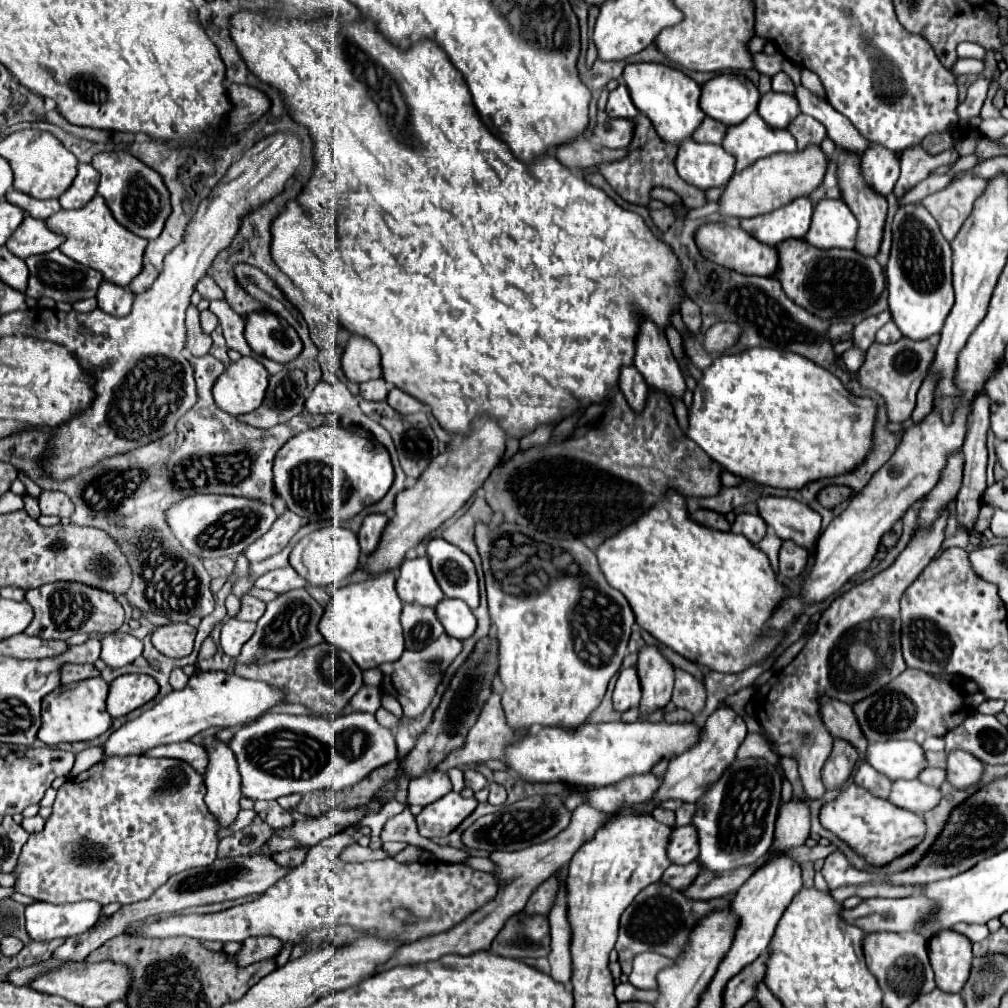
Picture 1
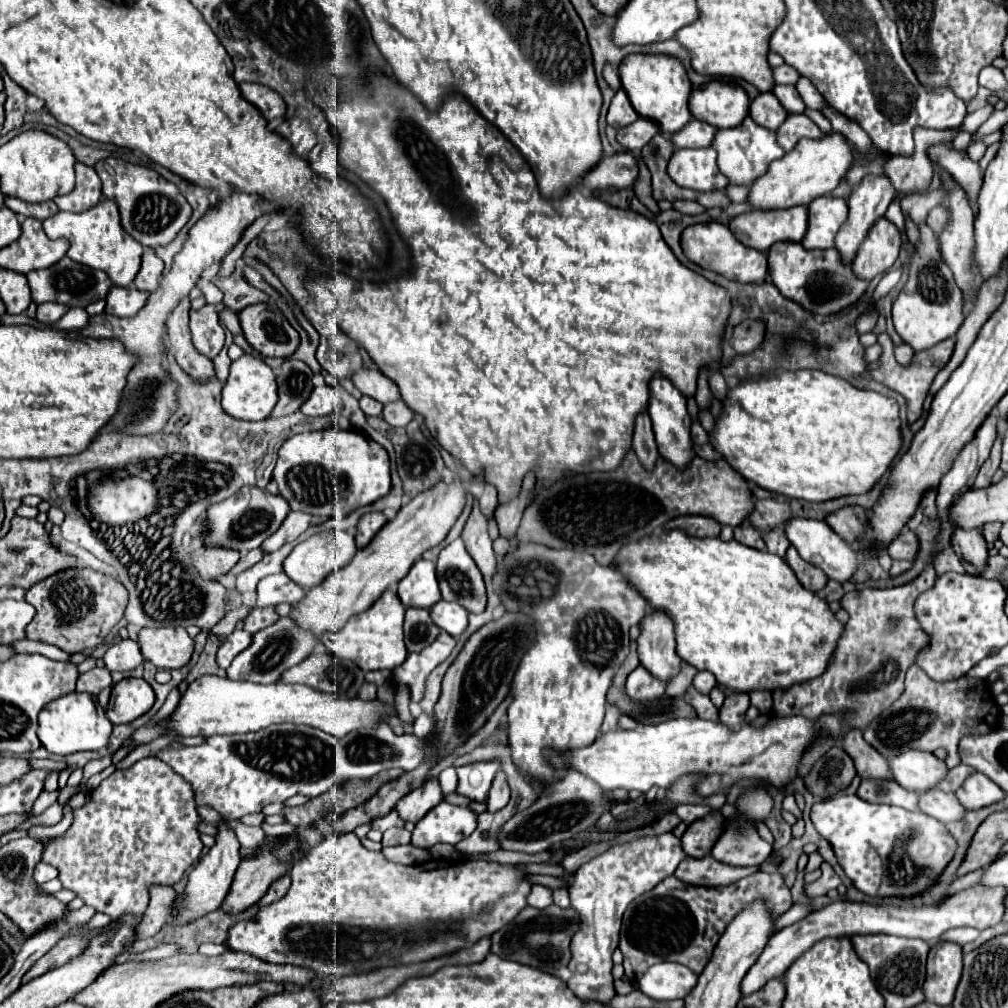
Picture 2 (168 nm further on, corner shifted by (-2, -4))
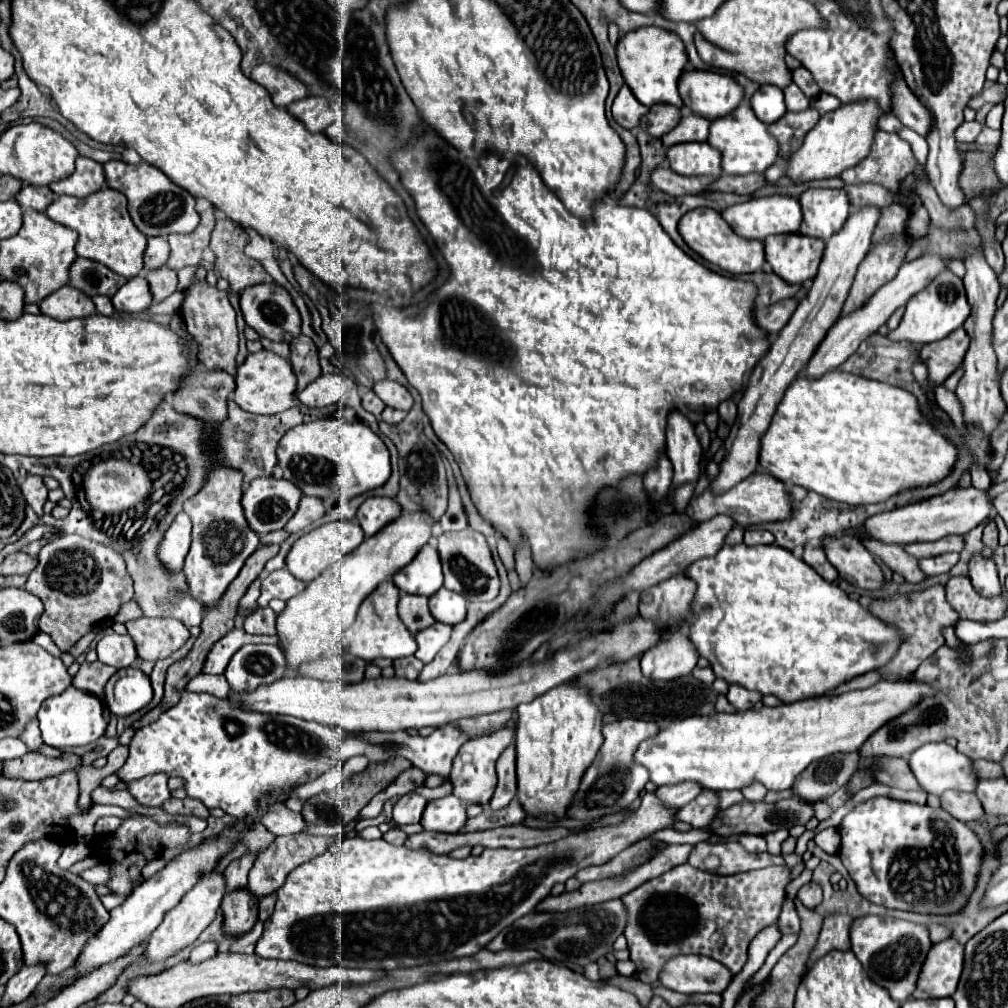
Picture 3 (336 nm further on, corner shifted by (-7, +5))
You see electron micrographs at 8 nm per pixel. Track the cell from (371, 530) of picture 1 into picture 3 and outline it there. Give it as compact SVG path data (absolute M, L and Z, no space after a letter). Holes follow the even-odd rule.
M368 497L360 509L358 509L358 521L364 529L366 537L376 535L384 525L392 523L396 517L400 517L402 507L390 499L390 497Z

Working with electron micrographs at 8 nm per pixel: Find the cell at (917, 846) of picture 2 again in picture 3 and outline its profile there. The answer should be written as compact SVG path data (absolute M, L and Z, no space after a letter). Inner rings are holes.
M874 797L848 813L842 819L838 831L842 835L838 857L854 879L858 893L874 905L926 915L954 915L966 907L970 895L976 889L984 859L984 845L966 823L954 819L944 809L902 803L890 797Z

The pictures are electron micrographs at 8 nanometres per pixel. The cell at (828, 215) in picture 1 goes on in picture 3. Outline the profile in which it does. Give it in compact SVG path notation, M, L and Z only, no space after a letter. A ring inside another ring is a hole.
M808 189L798 199L800 199L802 215L804 215L800 233L806 237L818 237L818 239L828 241L836 231L840 231L840 227L848 219L850 201L848 201L846 191L840 191L840 189Z

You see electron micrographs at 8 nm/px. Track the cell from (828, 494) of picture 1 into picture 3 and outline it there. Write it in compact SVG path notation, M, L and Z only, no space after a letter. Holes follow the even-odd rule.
M864 539L864 547L878 555L894 573L900 573L908 583L922 583L928 575L918 567L918 559L908 555L900 545L884 545L874 539Z

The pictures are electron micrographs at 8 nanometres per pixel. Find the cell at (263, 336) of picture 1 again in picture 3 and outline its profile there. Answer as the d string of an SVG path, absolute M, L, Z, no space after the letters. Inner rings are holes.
M260 283L244 289L240 293L240 307L246 319L246 325L252 327L260 337L290 343L294 337L300 335L300 313L292 303L292 297L288 295L288 291L276 283L264 283L264 285Z

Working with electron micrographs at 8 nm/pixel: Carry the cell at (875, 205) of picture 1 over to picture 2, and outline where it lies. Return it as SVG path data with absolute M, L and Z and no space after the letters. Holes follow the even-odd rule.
M885 216L879 218L857 250L857 256L853 260L855 274L863 280L873 280L877 274L887 272L899 256L899 246L901 236L897 226Z

